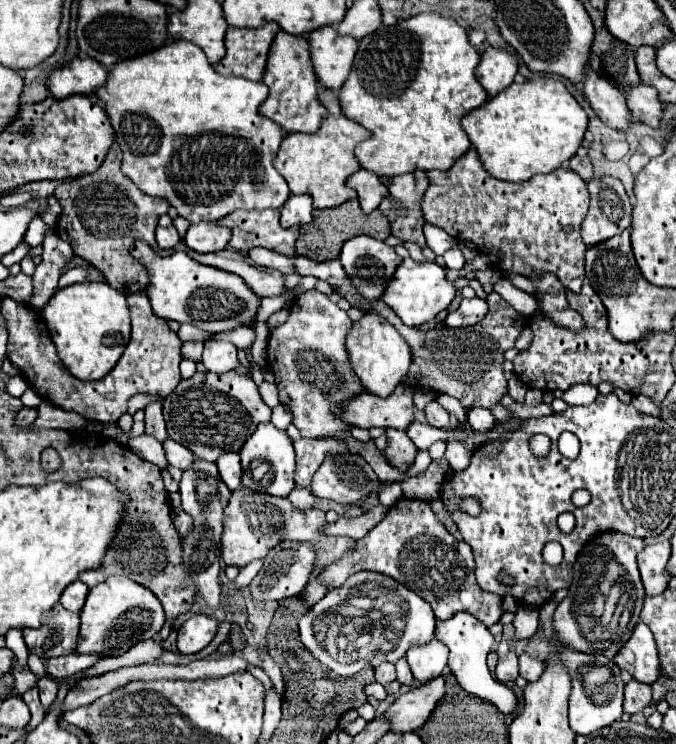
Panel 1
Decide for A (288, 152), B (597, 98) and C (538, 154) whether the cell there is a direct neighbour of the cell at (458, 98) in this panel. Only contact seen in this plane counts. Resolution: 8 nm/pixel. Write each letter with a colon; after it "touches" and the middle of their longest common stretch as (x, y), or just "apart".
A: touches (356, 123)
B: apart
C: touches (462, 118)

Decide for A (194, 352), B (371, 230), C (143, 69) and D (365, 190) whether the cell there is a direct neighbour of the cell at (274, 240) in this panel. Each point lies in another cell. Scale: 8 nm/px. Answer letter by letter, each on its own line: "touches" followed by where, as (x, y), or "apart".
A: apart
B: touches (296, 240)
C: touches (249, 209)
D: apart

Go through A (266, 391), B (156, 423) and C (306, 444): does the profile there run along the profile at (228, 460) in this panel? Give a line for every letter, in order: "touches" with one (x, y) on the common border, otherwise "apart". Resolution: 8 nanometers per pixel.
A: apart
B: apart
C: apart

